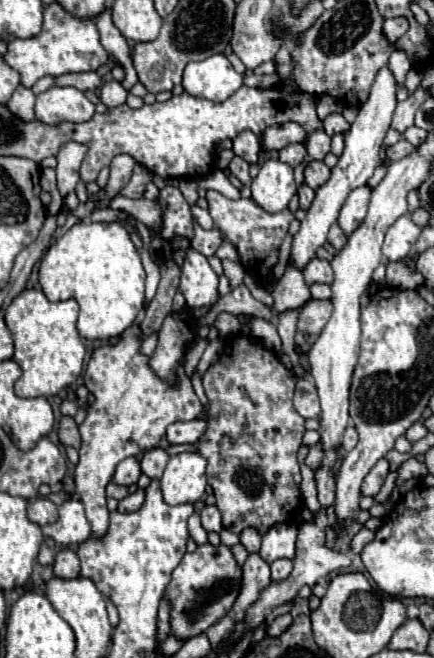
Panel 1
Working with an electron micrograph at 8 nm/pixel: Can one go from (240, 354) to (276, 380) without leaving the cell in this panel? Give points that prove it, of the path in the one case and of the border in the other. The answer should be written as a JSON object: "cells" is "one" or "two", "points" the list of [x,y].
{"cells":"one","points":[[249,378]]}

